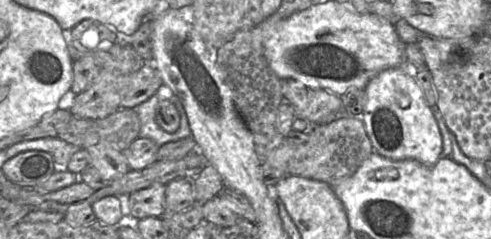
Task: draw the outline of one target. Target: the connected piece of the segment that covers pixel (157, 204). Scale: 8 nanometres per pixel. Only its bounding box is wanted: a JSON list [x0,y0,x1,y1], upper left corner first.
[128,184,166,223]

